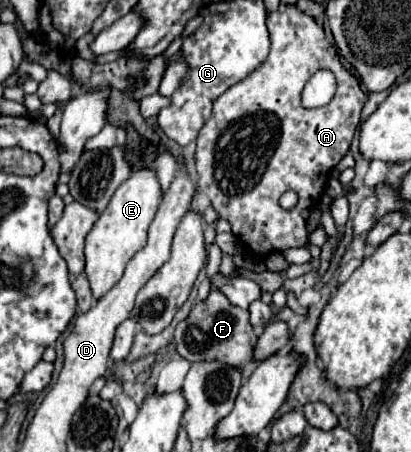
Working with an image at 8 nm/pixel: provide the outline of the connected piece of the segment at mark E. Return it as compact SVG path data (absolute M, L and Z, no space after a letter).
M153 169L133 171L131 177L113 193L107 209L99 215L85 241L85 275L91 283L91 293L95 299L101 299L121 279L127 261L139 249L143 249L143 243L147 241L147 229L155 217L159 201L161 189Z

